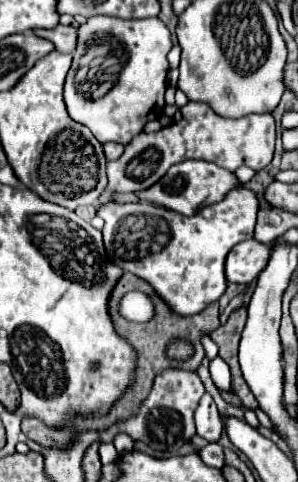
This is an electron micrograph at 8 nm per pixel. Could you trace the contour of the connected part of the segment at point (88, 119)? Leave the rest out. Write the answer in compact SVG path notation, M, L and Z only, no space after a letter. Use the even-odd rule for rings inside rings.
M96 16L90 18L86 24L78 28L78 48L74 54L70 72L66 76L64 84L64 102L68 108L68 114L74 122L90 128L90 132L96 136L98 142L120 142L128 144L134 136L144 132L144 124L158 118L164 110L164 92L166 92L166 76L168 76L168 60L166 54L172 48L170 30L160 18L146 18L144 20L122 20L122 18L108 18L108 16ZM98 34L106 34L106 38L118 38L122 42L122 50L126 60L118 62L118 70L110 66L110 76L114 80L104 82L104 88L90 86L88 76L84 80L78 80L80 70L80 58L86 54L86 46L98 38Z

